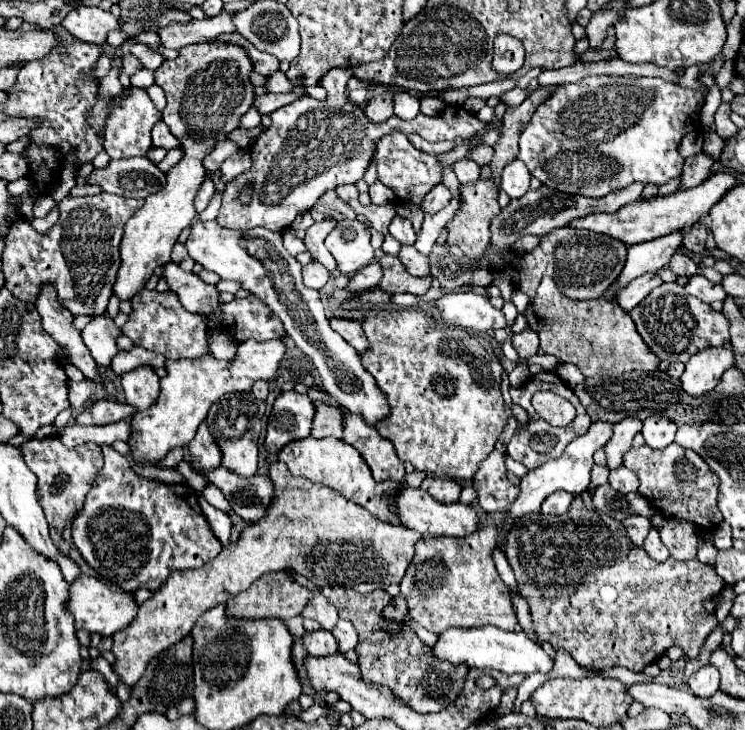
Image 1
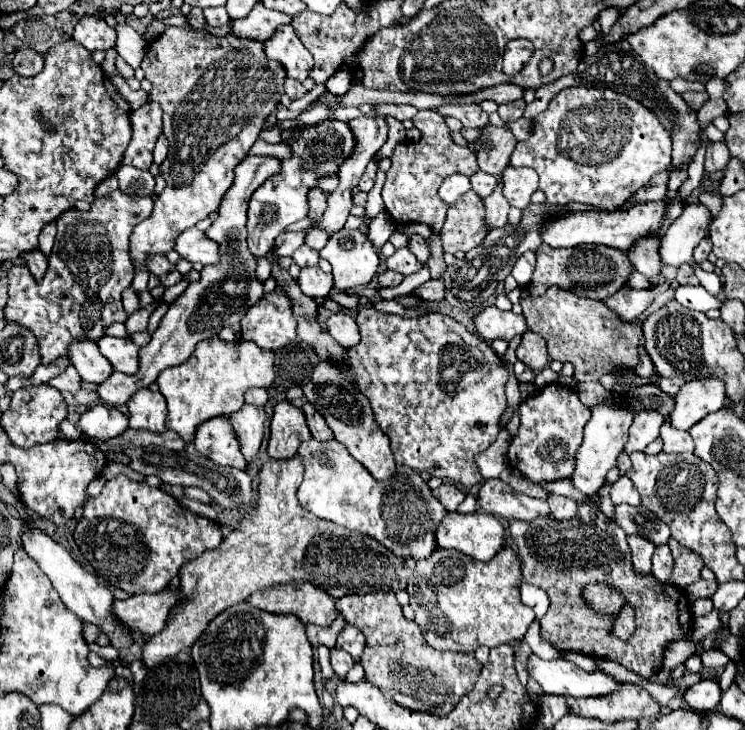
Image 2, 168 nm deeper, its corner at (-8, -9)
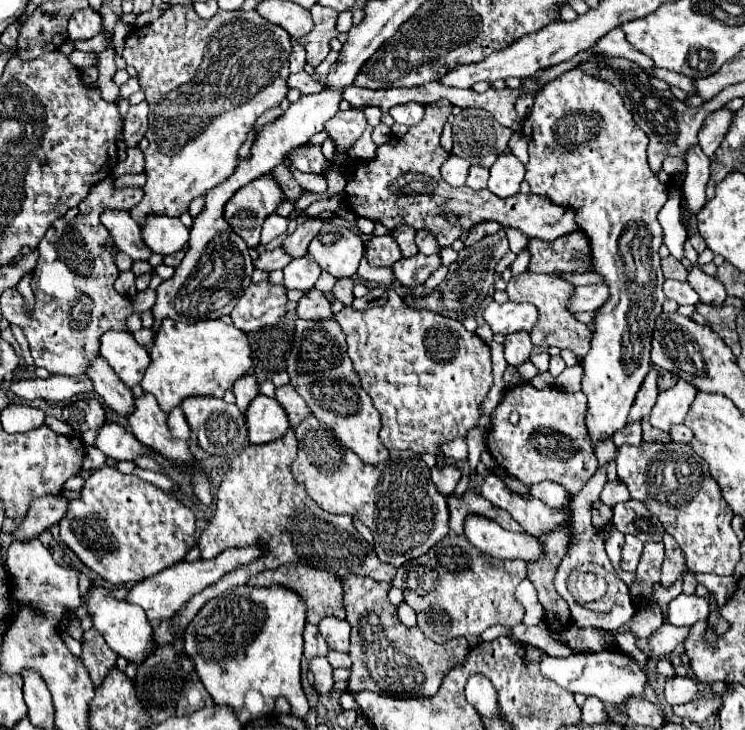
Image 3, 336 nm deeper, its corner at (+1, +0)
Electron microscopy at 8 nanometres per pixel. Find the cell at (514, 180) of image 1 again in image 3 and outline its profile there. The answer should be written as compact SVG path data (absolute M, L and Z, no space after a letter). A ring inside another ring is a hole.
M502 153L490 167L488 189L498 197L512 197L518 193L524 175L526 167L520 163L520 159L512 153Z

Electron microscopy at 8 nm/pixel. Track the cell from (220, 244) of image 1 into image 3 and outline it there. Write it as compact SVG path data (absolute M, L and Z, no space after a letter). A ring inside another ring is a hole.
M152 217L142 227L142 239L154 253L170 255L184 249L188 241L188 227L184 227L180 219Z

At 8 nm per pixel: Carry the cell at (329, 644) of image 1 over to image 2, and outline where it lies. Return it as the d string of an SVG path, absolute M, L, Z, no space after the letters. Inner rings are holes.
M335 648L331 652L331 666L333 666L333 670L335 670L335 674L339 678L345 678L345 674L355 666L355 660L349 654L345 654L343 650L337 650Z

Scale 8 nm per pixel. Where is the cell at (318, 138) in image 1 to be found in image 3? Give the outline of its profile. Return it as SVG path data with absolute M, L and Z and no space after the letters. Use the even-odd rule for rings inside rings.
M268 173L236 191L236 197L228 201L224 209L226 221L246 241L248 247L256 247L264 219L274 213L286 201L278 181Z

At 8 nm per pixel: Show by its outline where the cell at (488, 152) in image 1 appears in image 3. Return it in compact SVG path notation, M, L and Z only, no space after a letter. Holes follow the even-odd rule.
M462 109L452 123L452 153L472 165L490 167L508 147L512 129L496 123L484 109Z

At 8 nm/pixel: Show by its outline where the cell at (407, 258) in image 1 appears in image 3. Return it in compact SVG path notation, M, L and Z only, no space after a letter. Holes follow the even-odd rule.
M372 237L368 241L368 263L376 265L376 267L390 267L394 265L398 259L402 259L400 255L400 247L398 243L390 237Z

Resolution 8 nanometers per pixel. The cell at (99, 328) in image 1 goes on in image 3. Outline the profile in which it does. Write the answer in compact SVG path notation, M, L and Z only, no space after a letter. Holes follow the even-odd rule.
M130 331L104 333L100 337L100 355L130 387L142 381L144 369L148 367L148 351L136 343Z

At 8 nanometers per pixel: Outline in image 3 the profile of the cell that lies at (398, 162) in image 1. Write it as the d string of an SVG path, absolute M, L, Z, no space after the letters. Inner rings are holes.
M444 99L424 105L424 119L418 125L410 127L402 137L392 135L388 143L376 149L376 157L370 163L358 165L350 179L346 175L348 203L356 215L372 219L374 223L382 221L388 229L398 225L426 229L436 237L440 247L450 247L452 241L468 233L472 225L486 219L498 221L502 227L516 227L528 237L542 241L554 241L562 235L580 231L576 213L570 207L550 201L548 197L518 193L502 199L494 193L478 193L470 187L454 189L446 185L446 181L440 177L440 165L450 157L450 151L440 145L440 135L450 113L452 103Z

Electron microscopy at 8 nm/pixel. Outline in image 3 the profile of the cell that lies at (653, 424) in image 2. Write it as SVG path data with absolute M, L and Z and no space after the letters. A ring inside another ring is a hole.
M656 367L650 369L648 377L644 379L644 385L640 387L638 391L638 397L630 409L630 415L628 415L628 423L634 423L634 421L642 421L642 419L648 419L654 405L656 405L656 397L658 397L658 387L656 387L656 377L658 377L658 371Z

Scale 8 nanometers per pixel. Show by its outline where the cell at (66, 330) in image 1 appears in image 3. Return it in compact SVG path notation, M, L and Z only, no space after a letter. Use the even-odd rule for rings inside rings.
M102 355L94 357L90 365L86 367L86 375L94 381L94 391L100 395L100 399L120 415L132 413L134 407L134 395L124 381L112 373L112 367L104 361Z

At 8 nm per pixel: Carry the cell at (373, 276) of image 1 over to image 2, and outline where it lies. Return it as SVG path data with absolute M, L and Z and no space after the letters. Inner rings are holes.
M385 270L379 274L379 286L381 288L387 288L387 286L397 286L403 282L403 274L397 274L397 272L391 272L391 270Z

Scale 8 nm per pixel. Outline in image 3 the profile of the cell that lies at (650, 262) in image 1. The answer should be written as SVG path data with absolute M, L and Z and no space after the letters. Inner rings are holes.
M698 145L686 157L686 171L688 173L682 183L684 205L688 205L688 213L696 217L706 203L706 183L710 179L710 159Z

